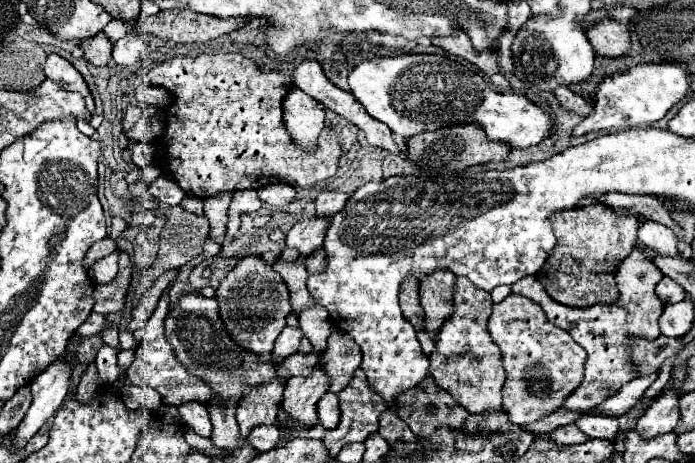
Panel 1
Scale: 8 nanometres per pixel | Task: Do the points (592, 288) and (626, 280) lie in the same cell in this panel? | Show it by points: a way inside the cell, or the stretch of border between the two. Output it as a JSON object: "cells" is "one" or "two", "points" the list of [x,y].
{"cells":"two","points":[[555,300],[555,302],[571,308],[588,308],[600,303],[615,303],[619,295],[615,282],[615,272],[622,264],[622,261],[636,247]]}

